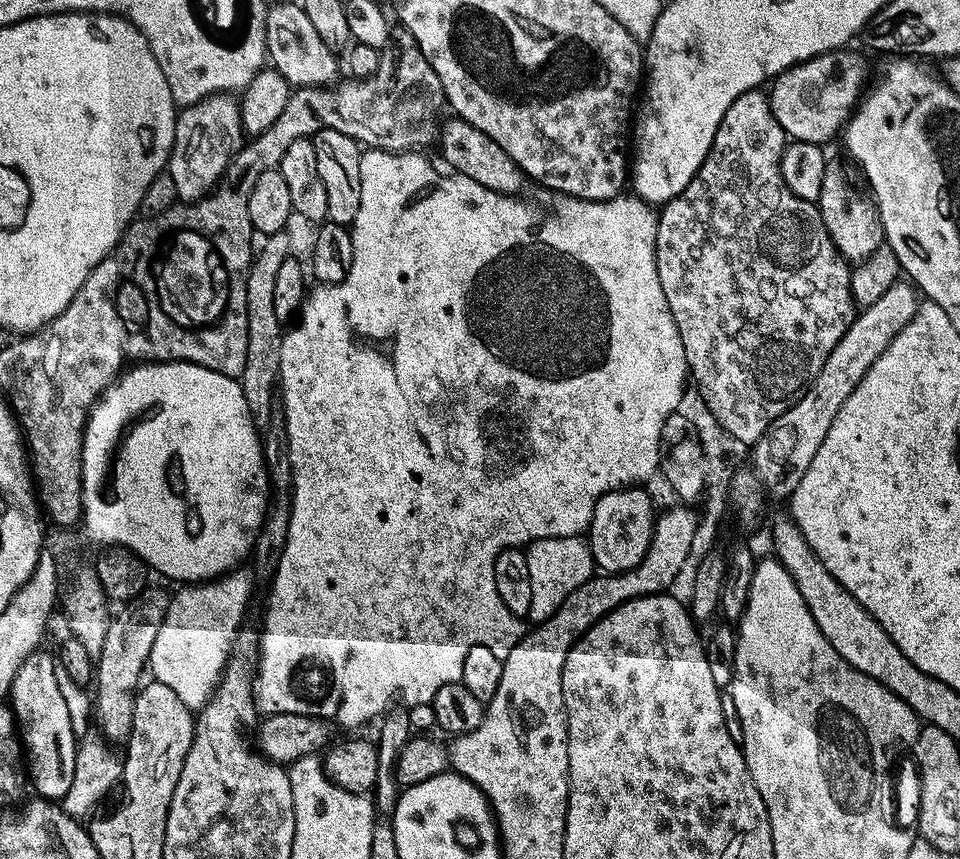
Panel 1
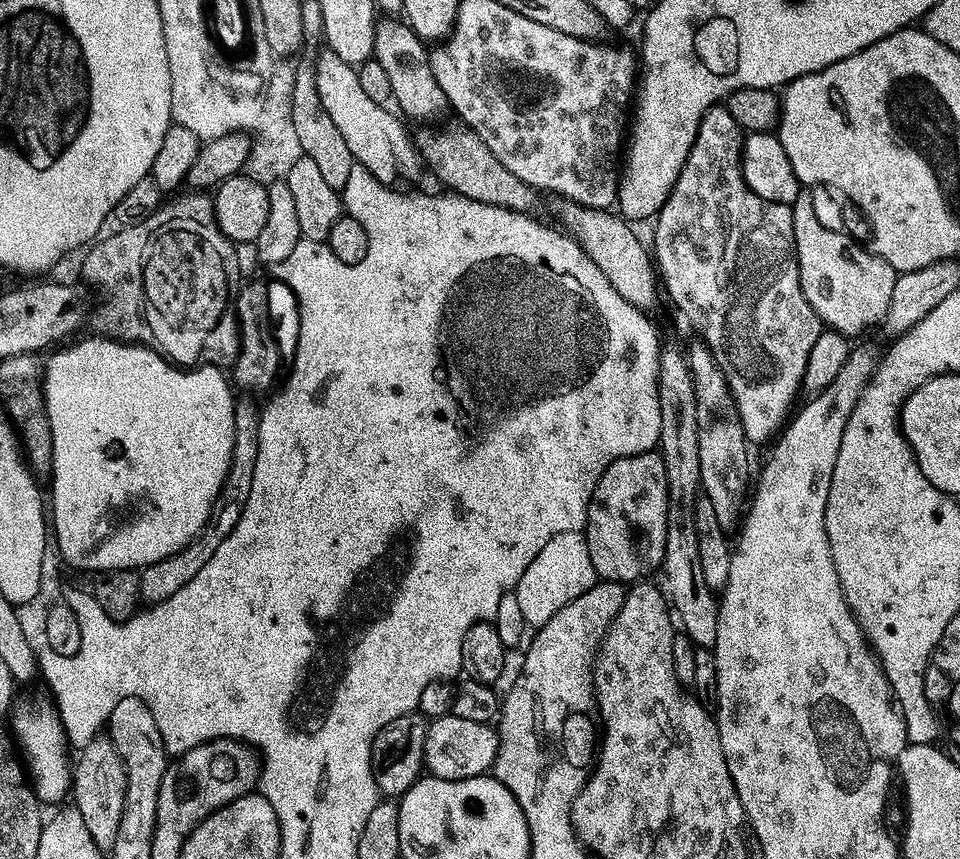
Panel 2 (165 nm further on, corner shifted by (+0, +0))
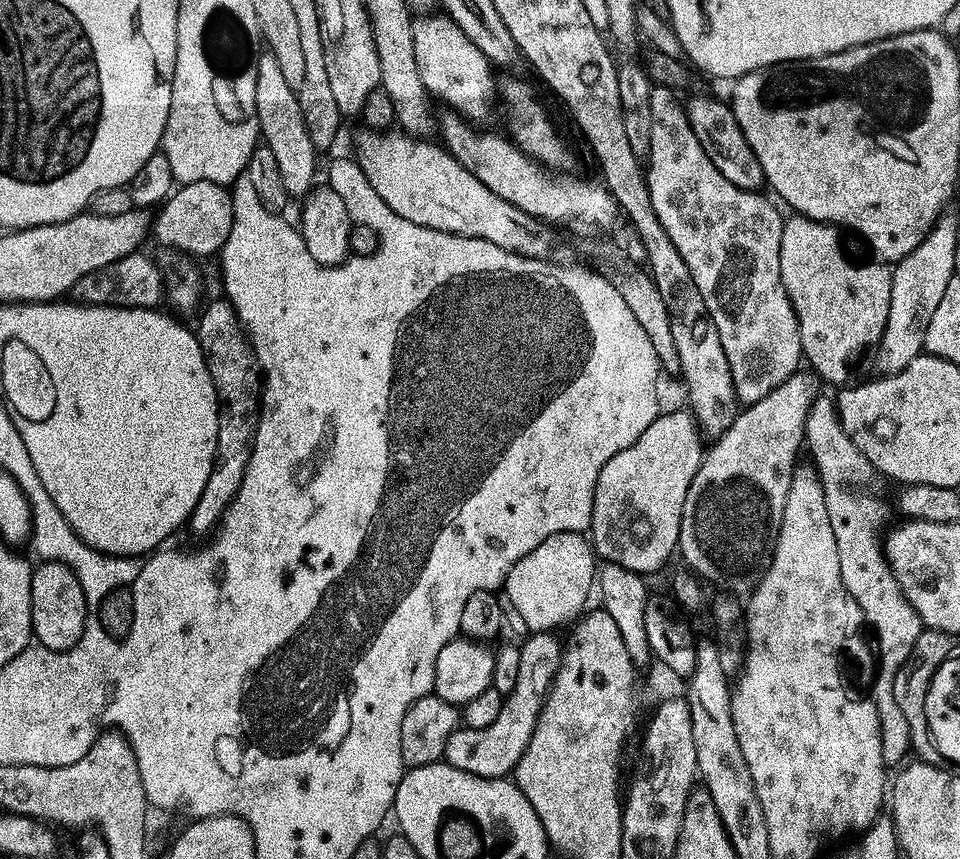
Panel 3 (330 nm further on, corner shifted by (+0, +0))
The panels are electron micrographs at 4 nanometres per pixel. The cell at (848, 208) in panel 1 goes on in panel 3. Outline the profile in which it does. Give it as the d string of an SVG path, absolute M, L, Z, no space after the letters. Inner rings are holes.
M789 215L782 230L780 265L782 282L798 318L802 356L807 367L825 385L844 386L849 383L848 367L859 358L860 351L875 349L886 330L892 268L884 262L851 264L844 257L839 234L823 220Z

